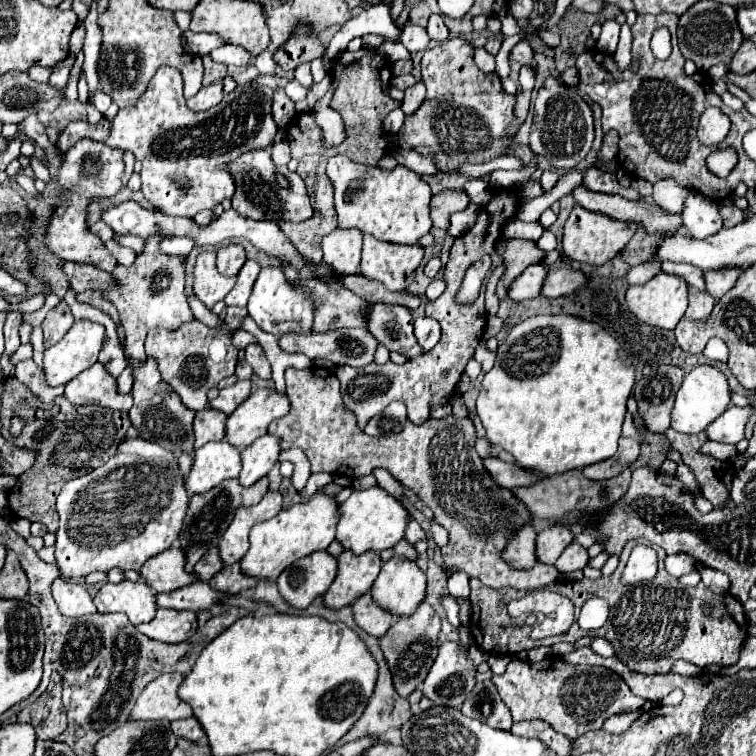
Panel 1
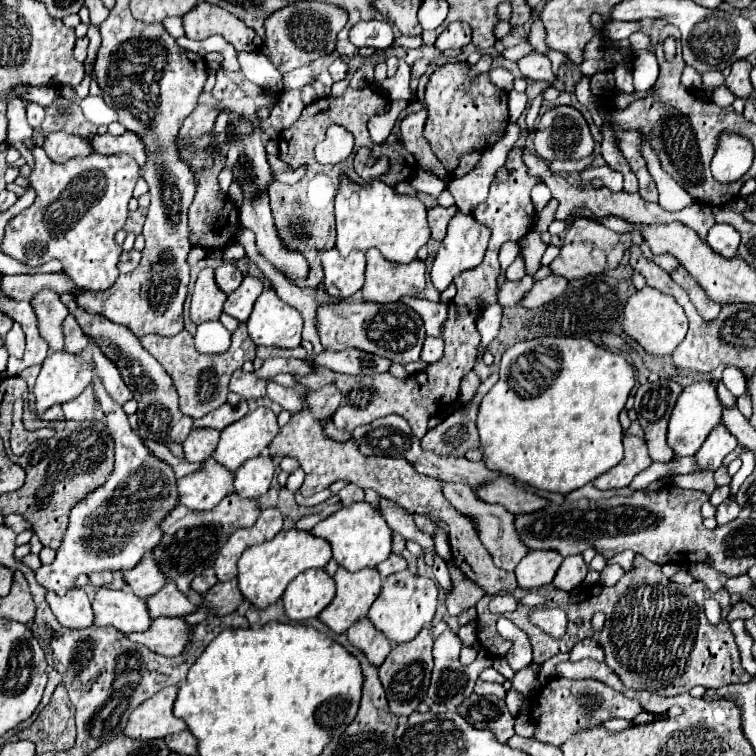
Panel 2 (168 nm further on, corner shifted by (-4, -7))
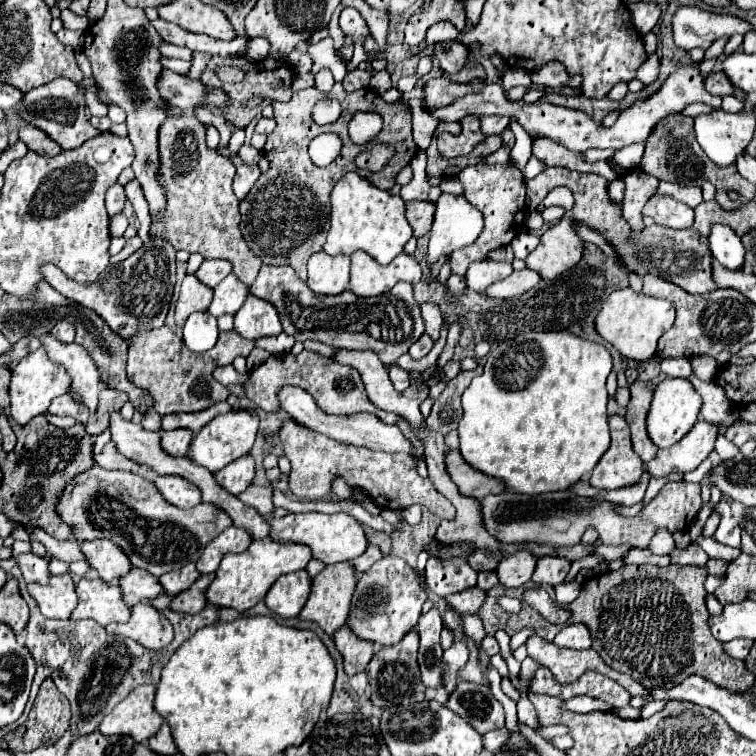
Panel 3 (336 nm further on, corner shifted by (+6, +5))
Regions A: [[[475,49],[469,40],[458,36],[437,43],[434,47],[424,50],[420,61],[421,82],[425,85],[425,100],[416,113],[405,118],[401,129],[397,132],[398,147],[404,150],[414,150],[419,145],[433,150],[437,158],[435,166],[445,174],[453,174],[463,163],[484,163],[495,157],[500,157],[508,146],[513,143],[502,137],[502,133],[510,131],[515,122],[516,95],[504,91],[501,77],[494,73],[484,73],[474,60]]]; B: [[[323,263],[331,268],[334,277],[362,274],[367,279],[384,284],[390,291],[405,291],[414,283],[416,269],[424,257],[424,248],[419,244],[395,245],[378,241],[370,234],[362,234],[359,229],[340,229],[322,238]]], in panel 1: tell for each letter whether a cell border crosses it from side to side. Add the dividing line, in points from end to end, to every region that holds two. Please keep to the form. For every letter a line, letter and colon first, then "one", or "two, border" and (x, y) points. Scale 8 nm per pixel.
A: one
B: two, border (363, 234), (358, 266), (359, 273)

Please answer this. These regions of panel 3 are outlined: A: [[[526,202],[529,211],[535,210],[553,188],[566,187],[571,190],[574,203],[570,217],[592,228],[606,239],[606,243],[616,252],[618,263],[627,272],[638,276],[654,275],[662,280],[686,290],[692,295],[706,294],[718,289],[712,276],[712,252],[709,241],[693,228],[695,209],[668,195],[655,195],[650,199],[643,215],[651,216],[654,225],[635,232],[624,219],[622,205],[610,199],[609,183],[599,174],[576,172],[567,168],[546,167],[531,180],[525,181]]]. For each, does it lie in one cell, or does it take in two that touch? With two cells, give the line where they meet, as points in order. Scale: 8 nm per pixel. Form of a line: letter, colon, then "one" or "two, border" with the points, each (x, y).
A: two, border (654, 224), (675, 228), (692, 227)

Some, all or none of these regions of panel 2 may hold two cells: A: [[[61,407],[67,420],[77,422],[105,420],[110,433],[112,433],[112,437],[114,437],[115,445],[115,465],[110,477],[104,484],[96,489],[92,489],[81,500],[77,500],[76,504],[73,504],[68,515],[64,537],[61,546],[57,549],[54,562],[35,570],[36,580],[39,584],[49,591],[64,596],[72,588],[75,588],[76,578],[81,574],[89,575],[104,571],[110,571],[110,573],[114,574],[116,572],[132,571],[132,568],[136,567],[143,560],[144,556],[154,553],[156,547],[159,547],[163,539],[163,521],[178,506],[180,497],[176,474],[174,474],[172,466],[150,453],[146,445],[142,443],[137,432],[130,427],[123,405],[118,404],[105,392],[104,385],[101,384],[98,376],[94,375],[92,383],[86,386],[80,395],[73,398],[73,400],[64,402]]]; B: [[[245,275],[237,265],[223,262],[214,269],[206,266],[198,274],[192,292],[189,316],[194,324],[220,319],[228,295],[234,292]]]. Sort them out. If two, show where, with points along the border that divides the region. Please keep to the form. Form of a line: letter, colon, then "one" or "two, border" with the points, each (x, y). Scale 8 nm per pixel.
A: two, border (92, 382), (94, 393), (102, 408), (105, 419)
B: two, border (215, 269), (215, 283), (227, 295)

